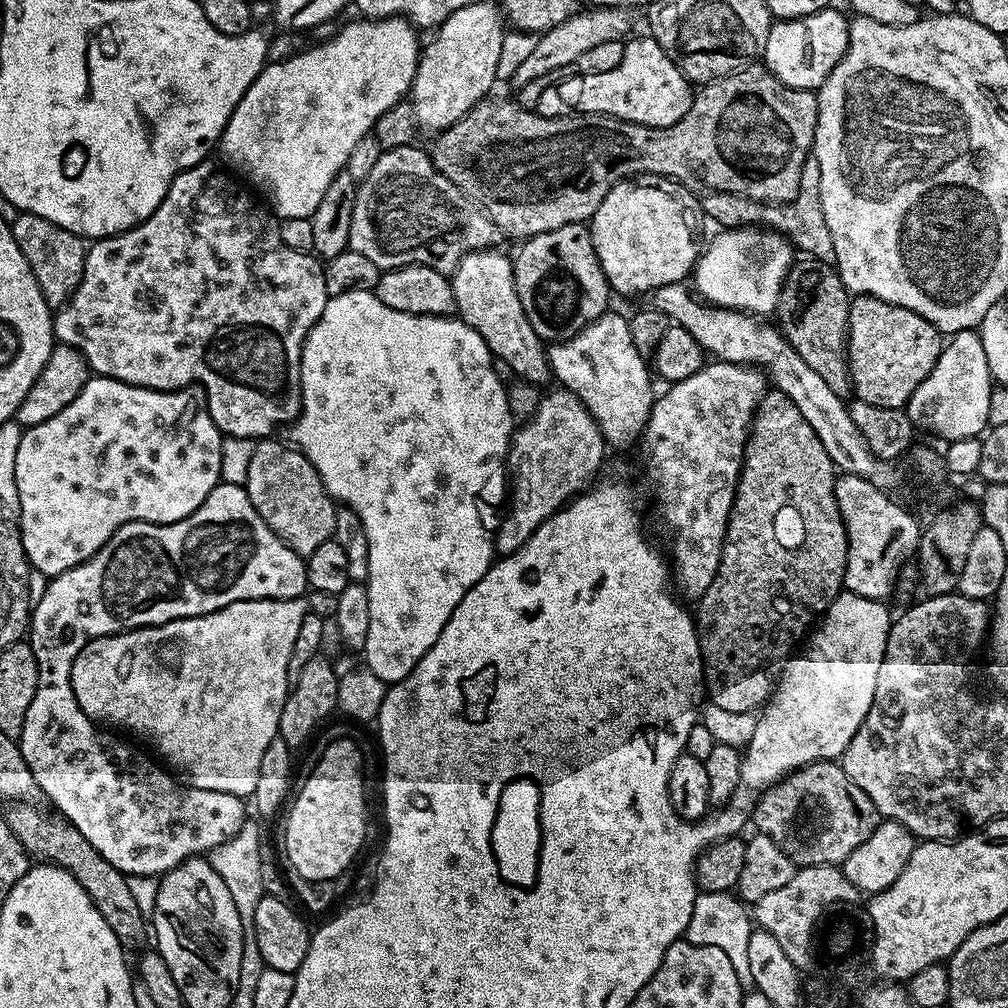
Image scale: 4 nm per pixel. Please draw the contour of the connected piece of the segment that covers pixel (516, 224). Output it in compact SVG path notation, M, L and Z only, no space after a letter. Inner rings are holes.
M749 66L747 68L740 69L739 72L731 72L729 76L723 76L721 80L713 80L710 84L705 84L699 89L692 97L692 105L690 110L686 110L686 114L682 114L682 118L678 118L678 122L674 122L674 126L666 126L665 128L651 128L645 124L635 124L629 120L620 120L616 116L597 116L595 114L569 114L567 116L542 116L539 112L530 109L522 108L515 99L512 100L492 100L493 98L485 98L480 100L469 110L466 115L462 117L458 122L454 122L454 126L444 129L443 132L439 133L435 137L436 140L430 147L430 155L432 157L432 165L442 173L446 178L450 178L450 182L454 182L454 186L458 186L458 190L462 190L468 195L469 200L473 204L479 206L483 211L499 226L501 233L505 237L508 236L520 236L519 238L527 238L529 236L537 236L543 232L549 232L550 230L558 230L558 226L566 226L567 224L584 224L585 222L591 221L592 215L598 210L598 206L602 202L602 198L606 198L606 194L610 194L610 190L618 182L629 178L635 178L637 176L662 176L665 178L671 178L677 185L683 186L688 190L696 190L692 188L704 188L705 193L710 192L729 192L730 194L742 194L746 198L754 198L755 200L765 200L771 204L781 204L787 200L793 200L798 194L800 189L800 183L802 182L802 166L806 162L806 158L811 153L812 143L814 142L814 130L816 129L816 123L818 122L818 102L816 101L816 92L806 88L791 88L786 86L780 79L777 78L772 72L769 72L767 68L763 66Z

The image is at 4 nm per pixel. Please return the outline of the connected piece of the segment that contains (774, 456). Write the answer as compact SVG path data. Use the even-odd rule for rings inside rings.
M779 390L765 391L760 405L756 407L756 415L752 418L752 426L748 434L748 444L744 447L744 465L740 471L740 481L736 487L736 497L732 503L732 513L728 516L728 529L724 535L724 549L720 555L720 565L714 574L714 582L710 582L710 590L700 597L694 608L696 634L700 638L700 656L704 660L704 683L707 699L714 706L722 706L722 710L735 712L756 712L771 696L778 677L793 655L796 643L805 639L806 633L823 617L834 598L844 588L844 571L846 570L846 554L848 539L846 526L842 522L842 514L838 510L838 502L834 498L834 486L838 469L832 463L830 454L826 454L826 446L822 446L818 434L814 434L810 422L802 418L802 410L790 402L790 398Z

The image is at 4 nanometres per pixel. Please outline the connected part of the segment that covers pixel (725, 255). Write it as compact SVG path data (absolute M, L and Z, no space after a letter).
M755 228L720 230L717 233L712 245L705 252L703 249L696 261L695 295L717 308L749 314L775 313L780 300L780 288L794 263L794 249L787 238L779 236L777 232Z

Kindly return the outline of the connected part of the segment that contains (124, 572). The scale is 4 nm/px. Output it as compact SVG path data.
M223 482L217 484L215 490L206 498L206 502L202 502L202 506L198 506L198 510L194 510L194 514L190 514L185 520L179 520L173 524L151 524L150 522L124 524L89 560L66 570L61 576L53 576L49 579L42 600L30 612L30 636L32 632L30 643L34 650L34 658L38 662L38 690L34 694L34 702L30 702L30 710L26 710L26 722L22 726L22 734L18 741L20 753L22 758L26 758L26 766L30 766L30 774L34 774L37 789L48 795L49 802L53 804L51 807L69 824L73 824L78 830L78 834L82 834L82 838L86 838L86 842L90 842L90 846L94 846L94 850L98 850L98 854L102 854L102 858L106 858L106 862L110 862L110 866L114 866L127 877L155 876L159 878L174 866L181 864L183 860L211 853L239 833L246 819L245 801L234 794L193 788L187 783L179 784L175 780L177 777L171 771L161 767L155 759L147 760L142 753L135 752L126 741L111 736L111 734L116 734L97 727L82 710L82 706L78 706L78 698L74 698L72 689L74 658L78 658L80 651L91 640L97 640L103 636L117 636L120 632L129 632L131 628L150 628L153 624L165 624L171 620L181 620L191 616L205 616L214 610L222 610L222 606L230 606L230 602L239 600L298 600L308 591L308 566L305 557L290 550L290 546L282 543L270 530L270 526L266 526L266 522L262 522L258 510L254 510L254 506L250 502L247 487Z

